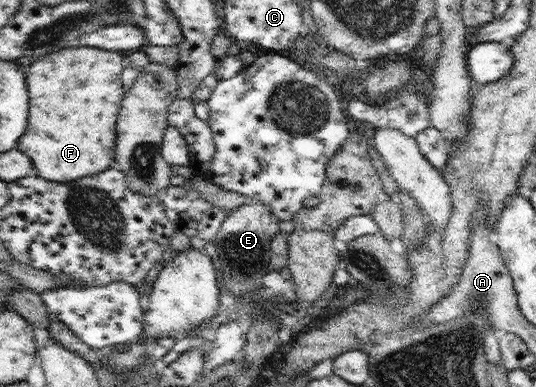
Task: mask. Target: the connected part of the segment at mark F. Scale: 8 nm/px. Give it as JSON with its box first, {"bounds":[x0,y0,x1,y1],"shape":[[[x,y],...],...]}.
{"bounds":[17,46,127,183],"shape":[[[74,46],[32,61],[25,68],[30,93],[28,131],[17,149],[32,160],[34,175],[64,183],[108,169],[114,161],[116,119],[124,99],[120,75],[127,54],[97,47]]]}

